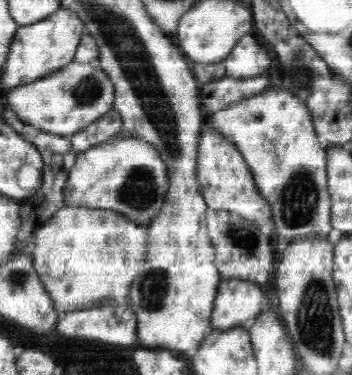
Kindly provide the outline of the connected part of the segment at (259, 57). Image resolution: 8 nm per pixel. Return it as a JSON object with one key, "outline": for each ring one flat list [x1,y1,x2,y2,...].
{"outline":[[255,32,247,33,237,46,231,50,224,60,226,76,234,77,235,80,245,80,251,76,261,76,267,68,271,67,269,48,259,44,259,38]]}

